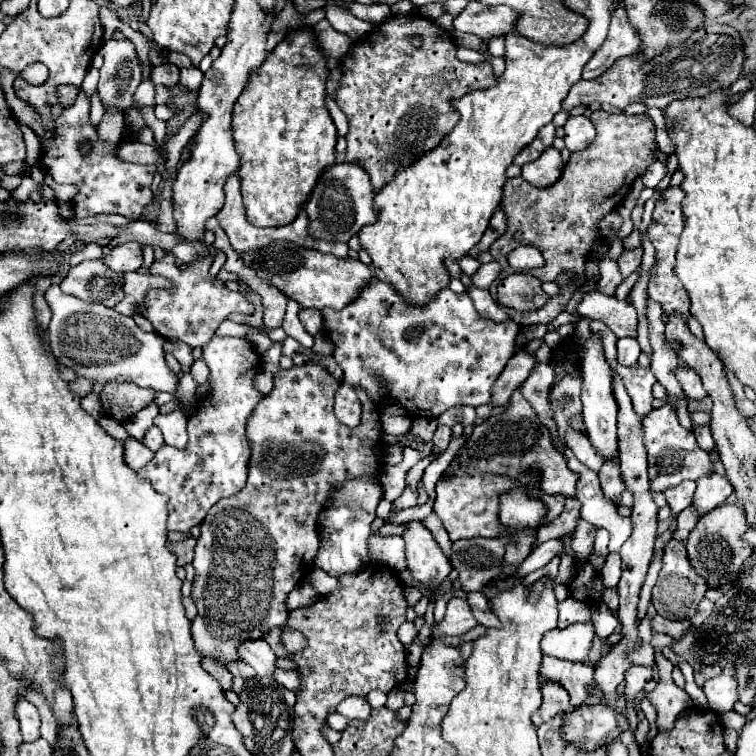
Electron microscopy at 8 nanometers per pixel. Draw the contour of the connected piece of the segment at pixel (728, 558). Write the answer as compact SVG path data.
M720 505L718 509L712 509L710 513L702 515L698 525L690 533L686 543L690 565L698 575L702 575L710 589L720 589L734 581L734 577L738 577L742 569L742 563L752 555L750 547L740 539L744 531L746 531L744 509L736 505Z

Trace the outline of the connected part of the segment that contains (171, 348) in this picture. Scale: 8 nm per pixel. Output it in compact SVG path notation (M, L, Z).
M166 341L164 349L166 349L166 353L172 353L172 355L180 361L180 365L182 365L182 371L180 371L180 373L190 371L190 365L192 365L192 361L194 361L194 357L192 357L192 347L190 347L190 345L180 343L180 341Z

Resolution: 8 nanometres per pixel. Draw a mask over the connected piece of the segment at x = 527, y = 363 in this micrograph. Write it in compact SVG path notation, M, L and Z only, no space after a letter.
M522 347L516 351L516 355L508 361L506 369L500 373L498 381L492 387L492 403L494 405L506 405L512 391L524 383L524 379L530 375L532 367L536 363L536 357Z

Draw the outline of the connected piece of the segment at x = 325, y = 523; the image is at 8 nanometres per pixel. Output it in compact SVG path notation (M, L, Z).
M352 479L344 485L344 489L336 495L334 505L328 505L320 515L320 535L322 545L314 559L314 565L332 577L340 577L342 573L352 573L366 567L370 559L368 551L368 537L370 537L370 523L376 519L376 505L382 497L382 487L376 481L366 479Z

